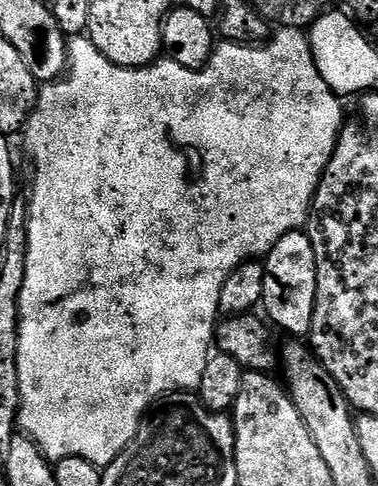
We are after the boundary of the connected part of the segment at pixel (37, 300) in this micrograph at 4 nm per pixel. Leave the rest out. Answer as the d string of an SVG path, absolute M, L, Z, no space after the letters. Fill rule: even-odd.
M279 28L271 36L270 40L261 45L237 45L231 41L222 41L215 44L214 53L210 61L203 69L185 69L180 63L169 59L159 59L153 65L146 65L143 69L129 69L112 63L94 46L89 36L69 38L68 41L68 68L64 76L57 80L43 84L38 91L38 106L27 121L24 130L26 136L26 149L34 160L34 186L30 189L30 201L28 200L29 217L26 222L28 231L28 263L26 264L26 278L24 279L24 291L20 295L20 343L18 344L18 374L20 375L20 391L22 392L22 407L18 411L17 428L25 436L31 438L38 450L46 456L46 460L57 463L66 457L83 457L92 464L105 467L114 462L132 443L141 427L144 418L151 412L152 406L159 399L183 391L197 390L200 379L204 375L204 367L212 355L212 346L215 344L214 331L220 320L218 304L220 303L220 291L224 291L224 279L236 271L236 267L245 265L251 259L265 258L266 254L284 239L284 235L301 230L310 220L310 204L318 190L320 179L324 175L324 167L328 167L328 159L332 159L332 151L338 142L338 136L342 134L344 118L342 118L343 98L324 83L320 71L316 67L316 59L310 46L310 38L301 29Z

